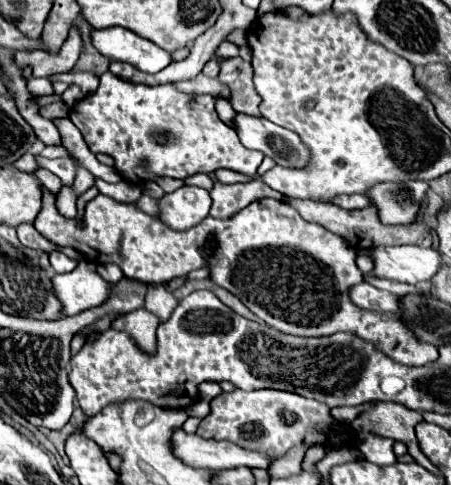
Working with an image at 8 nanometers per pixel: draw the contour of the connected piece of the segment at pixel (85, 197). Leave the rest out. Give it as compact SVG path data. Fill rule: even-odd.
M93 186L78 198L76 218L79 218L79 220L81 220L81 218L83 218L83 208L84 208L85 204L89 200L95 198L95 196L97 196L98 194L99 194L99 191L98 191L97 187Z

